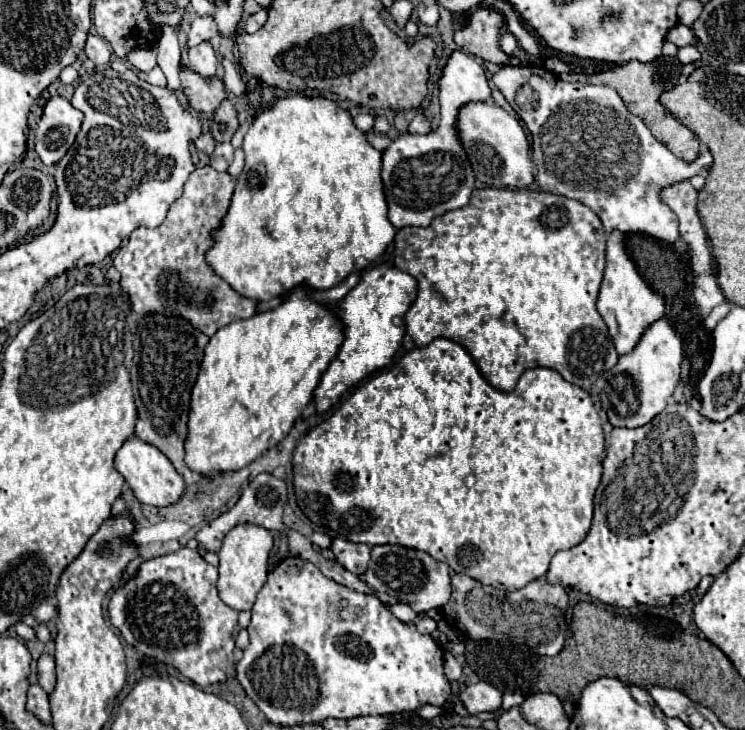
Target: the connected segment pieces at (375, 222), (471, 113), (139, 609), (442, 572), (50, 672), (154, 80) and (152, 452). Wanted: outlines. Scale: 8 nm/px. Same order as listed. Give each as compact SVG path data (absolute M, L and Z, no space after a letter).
M290 94L282 100L276 100L272 108L268 108L264 114L260 112L254 118L254 122L250 124L250 128L244 136L242 150L246 154L246 166L244 166L244 170L236 182L232 204L228 208L228 214L222 220L222 228L218 228L218 232L214 232L214 248L210 248L210 252L206 252L208 264L236 292L242 292L244 296L254 298L258 302L262 302L262 300L268 302L276 296L286 294L288 290L292 290L296 286L310 286L314 290L328 290L332 286L338 286L348 274L362 272L364 268L368 268L386 250L386 246L394 240L396 228L388 220L388 206L386 206L382 178L380 178L382 152L376 150L368 142L366 134L354 124L352 116L346 110L342 110L336 100L324 98L324 96L304 96L304 94Z
M468 104L458 116L458 130L466 144L476 178L492 188L530 188L534 186L534 164L530 158L530 144L522 124L496 104Z
M182 548L174 554L166 554L148 560L140 566L140 572L130 578L124 586L114 590L108 606L110 622L120 630L124 640L132 644L140 654L154 658L166 666L174 666L182 676L198 686L210 686L224 682L234 672L234 636L238 630L238 612L226 606L216 590L218 570L210 566L198 550Z
M374 546L368 570L362 576L378 594L380 600L388 604L408 604L414 612L424 612L430 608L442 608L448 604L452 594L452 574L446 562L438 562L420 550L404 546Z
M42 654L38 660L38 684L46 690L46 694L54 692L56 672L54 672L54 658L50 654Z
M154 66L154 68L148 70L148 72L138 70L136 74L138 74L138 78L144 80L144 82L150 82L150 84L154 84L154 86L166 86L166 76L164 76L164 72L160 70L160 66Z
M132 438L128 440L116 454L116 460L114 460L118 472L126 478L126 482L132 486L132 492L134 496L142 502L142 504L148 504L148 506L156 506L156 508L162 508L162 506L172 506L176 504L184 492L186 492L186 482L184 478L176 472L176 468L170 464L170 460L158 452L158 448L154 448L152 444L146 444L138 438Z

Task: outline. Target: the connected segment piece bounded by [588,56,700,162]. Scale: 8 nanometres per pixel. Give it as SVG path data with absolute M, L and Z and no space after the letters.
M660 56L658 60L654 60L654 64L628 62L628 64L622 64L622 66L614 66L612 70L588 76L588 82L590 84L612 86L622 96L622 100L626 100L626 106L630 108L630 112L640 116L644 120L644 124L652 130L652 134L672 154L676 154L678 158L682 158L686 162L692 162L692 160L696 160L696 156L700 152L700 142L698 142L696 134L690 128L686 128L684 124L680 124L658 100L662 92L666 92L666 90L670 90L670 88L674 88L678 84L680 74L682 74L682 64L680 64L680 60L676 56L674 58L662 58Z

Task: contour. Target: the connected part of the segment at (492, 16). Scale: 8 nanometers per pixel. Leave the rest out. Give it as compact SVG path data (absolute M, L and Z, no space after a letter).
M478 6L470 14L470 24L454 34L463 49L484 62L498 66L508 64L508 56L500 50L500 32L504 28L504 16L494 8Z

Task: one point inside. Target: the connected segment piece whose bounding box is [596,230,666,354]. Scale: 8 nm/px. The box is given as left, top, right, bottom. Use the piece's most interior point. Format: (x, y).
(626, 302)

